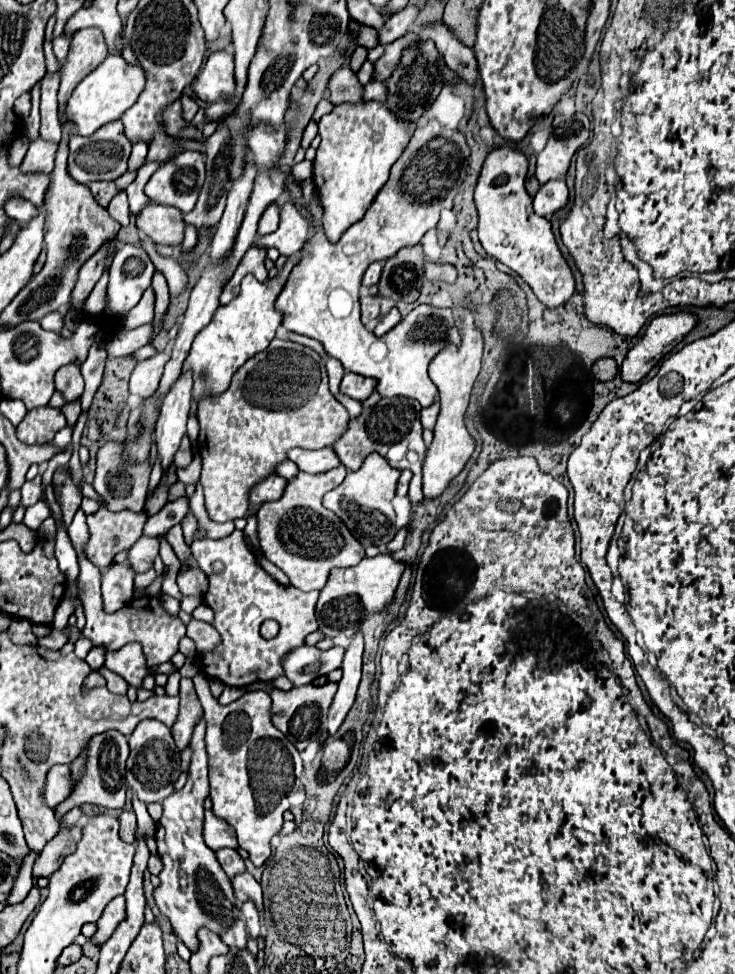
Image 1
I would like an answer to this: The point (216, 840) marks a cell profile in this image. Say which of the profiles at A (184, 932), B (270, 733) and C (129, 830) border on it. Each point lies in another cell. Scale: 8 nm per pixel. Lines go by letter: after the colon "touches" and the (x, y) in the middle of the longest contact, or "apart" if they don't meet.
A: touches (202, 833)
B: touches (227, 823)
C: apart

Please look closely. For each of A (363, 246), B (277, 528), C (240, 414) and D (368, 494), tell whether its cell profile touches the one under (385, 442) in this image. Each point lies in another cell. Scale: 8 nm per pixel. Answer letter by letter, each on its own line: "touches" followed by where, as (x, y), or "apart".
A: touches (405, 397)
B: touches (337, 458)
C: touches (342, 433)
D: touches (382, 456)

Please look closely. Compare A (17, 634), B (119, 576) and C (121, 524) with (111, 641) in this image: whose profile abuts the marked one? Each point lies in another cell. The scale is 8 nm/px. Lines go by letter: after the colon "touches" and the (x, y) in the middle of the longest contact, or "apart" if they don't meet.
A: apart
B: touches (102, 598)
C: touches (85, 544)

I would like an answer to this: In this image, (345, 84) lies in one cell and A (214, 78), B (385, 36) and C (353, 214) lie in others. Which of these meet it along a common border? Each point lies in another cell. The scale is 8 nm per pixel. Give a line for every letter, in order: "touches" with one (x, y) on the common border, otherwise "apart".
A: apart
B: apart
C: touches (348, 102)

